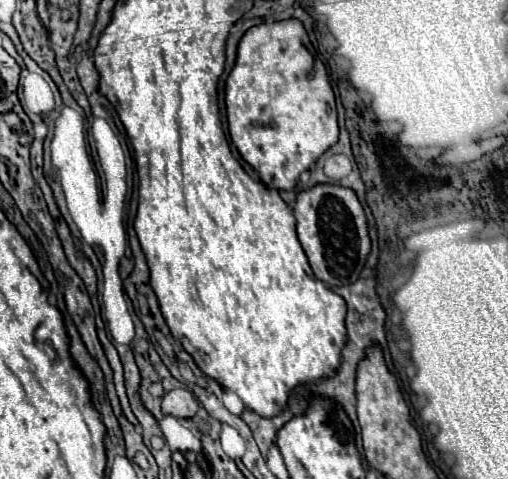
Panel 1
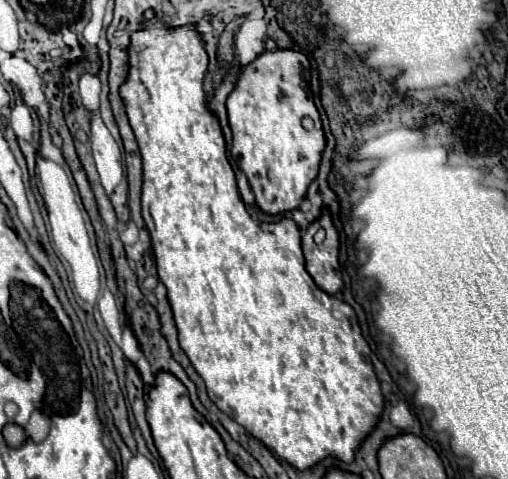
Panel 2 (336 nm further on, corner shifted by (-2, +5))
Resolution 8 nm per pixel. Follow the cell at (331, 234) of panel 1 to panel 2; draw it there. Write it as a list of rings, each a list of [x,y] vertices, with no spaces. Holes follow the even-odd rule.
[[[328,211],[322,213],[306,231],[302,231],[302,249],[306,257],[306,269],[316,285],[328,295],[336,295],[342,289],[342,277],[338,269],[338,233],[330,221]],[[324,229],[326,237],[322,243],[314,241],[314,235]]]

